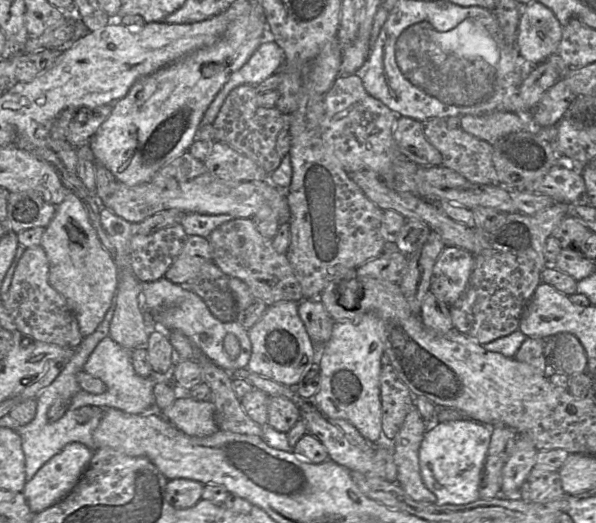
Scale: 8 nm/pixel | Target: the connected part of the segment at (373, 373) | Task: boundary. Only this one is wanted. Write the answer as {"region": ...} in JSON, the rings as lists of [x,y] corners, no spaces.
{"region":[[[368,312],[360,321],[335,322],[319,363],[320,388],[313,396],[313,404],[324,416],[347,420],[371,442],[377,442],[382,434],[380,373],[383,352],[382,324],[376,313]]]}

